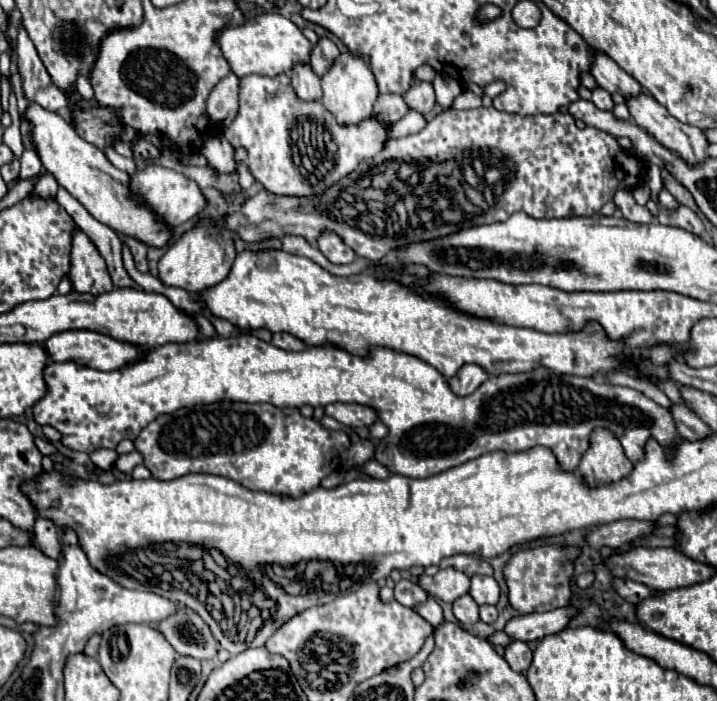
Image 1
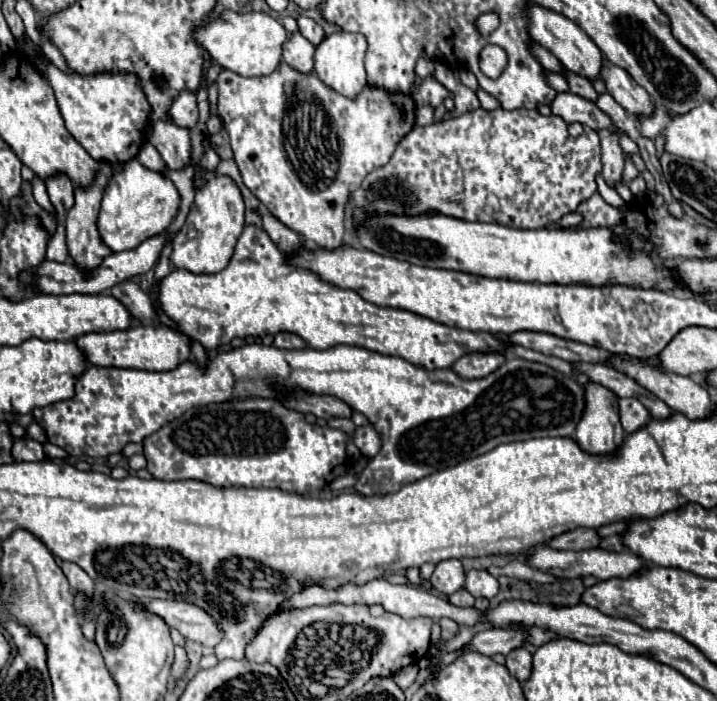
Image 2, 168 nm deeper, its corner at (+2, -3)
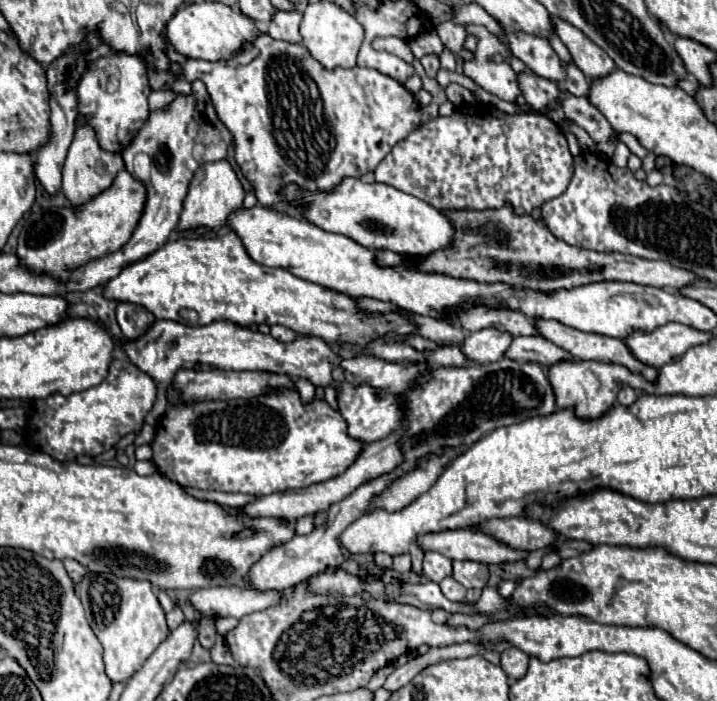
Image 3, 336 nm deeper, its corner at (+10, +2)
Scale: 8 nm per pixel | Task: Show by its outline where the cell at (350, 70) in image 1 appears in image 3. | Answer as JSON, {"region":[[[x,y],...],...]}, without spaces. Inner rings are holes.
{"region":[[[315,2],[315,4],[309,4],[303,14],[301,36],[303,36],[303,46],[327,70],[335,70],[335,68],[351,70],[355,66],[357,52],[363,42],[363,28],[349,12],[341,10],[337,4]]]}

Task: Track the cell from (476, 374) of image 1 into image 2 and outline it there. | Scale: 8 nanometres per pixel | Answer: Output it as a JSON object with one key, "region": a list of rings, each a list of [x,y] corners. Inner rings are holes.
{"region":[[[465,353],[461,361],[455,361],[453,369],[463,379],[479,379],[493,373],[505,361],[505,353]]]}

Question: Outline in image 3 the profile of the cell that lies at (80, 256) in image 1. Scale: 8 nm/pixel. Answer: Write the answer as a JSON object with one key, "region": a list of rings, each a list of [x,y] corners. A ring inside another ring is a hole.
{"region":[[[81,120],[81,124],[75,130],[75,138],[67,152],[65,164],[63,164],[63,194],[73,208],[83,206],[89,200],[93,200],[95,196],[99,196],[105,188],[109,188],[109,184],[113,182],[113,176],[121,168],[123,168],[121,154],[105,152],[93,134],[93,128],[85,120]]]}

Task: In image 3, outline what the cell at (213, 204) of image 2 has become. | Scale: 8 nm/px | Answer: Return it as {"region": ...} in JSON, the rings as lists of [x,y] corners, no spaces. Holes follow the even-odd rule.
{"region":[[[219,160],[219,162],[205,162],[201,164],[201,168],[195,172],[191,184],[189,184],[189,194],[183,202],[183,212],[179,218],[179,226],[177,232],[195,232],[199,228],[207,228],[213,232],[219,232],[227,226],[227,218],[235,212],[243,208],[243,186],[239,182],[239,178],[235,176],[233,168],[229,166],[227,160]]]}

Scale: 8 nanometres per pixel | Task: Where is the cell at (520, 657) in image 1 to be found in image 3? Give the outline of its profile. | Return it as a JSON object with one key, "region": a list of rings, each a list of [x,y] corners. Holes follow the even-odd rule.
{"region":[[[509,646],[507,650],[501,652],[501,668],[511,680],[521,678],[527,672],[527,664],[529,664],[529,656],[515,646]]]}

